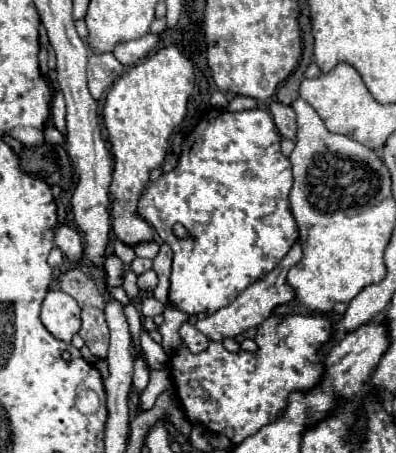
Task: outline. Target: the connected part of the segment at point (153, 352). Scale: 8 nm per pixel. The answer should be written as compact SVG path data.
M147 331L141 333L141 351L149 363L151 369L169 369L169 357L167 353L161 349L161 345L157 345Z

